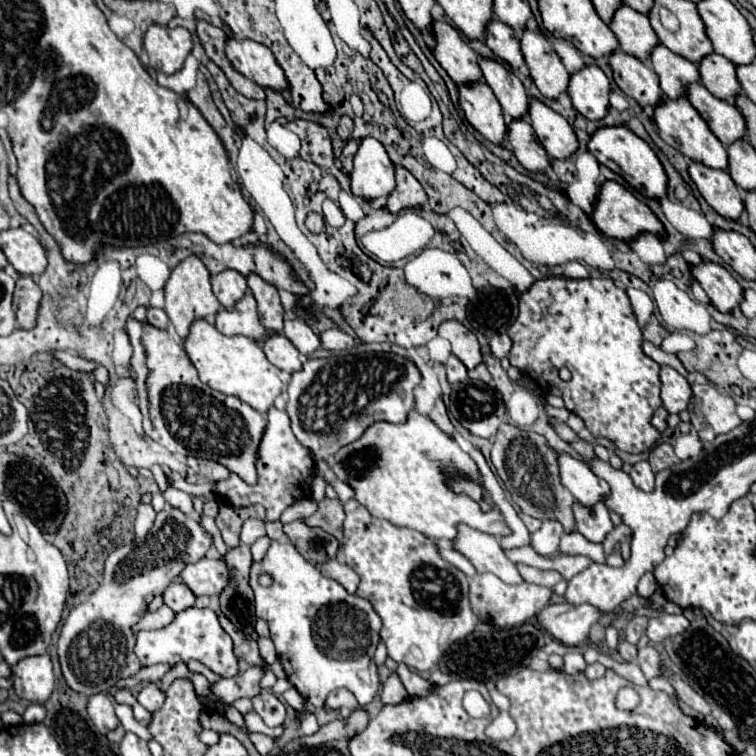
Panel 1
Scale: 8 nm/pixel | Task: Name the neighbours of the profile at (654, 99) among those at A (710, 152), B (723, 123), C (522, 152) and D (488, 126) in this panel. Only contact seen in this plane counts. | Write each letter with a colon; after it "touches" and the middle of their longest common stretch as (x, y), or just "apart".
A: touches (659, 103)
B: apart
C: apart
D: apart

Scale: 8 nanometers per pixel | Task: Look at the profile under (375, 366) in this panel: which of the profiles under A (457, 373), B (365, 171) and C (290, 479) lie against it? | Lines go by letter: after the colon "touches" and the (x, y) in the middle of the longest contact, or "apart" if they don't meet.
A: apart
B: apart
C: touches (298, 439)

